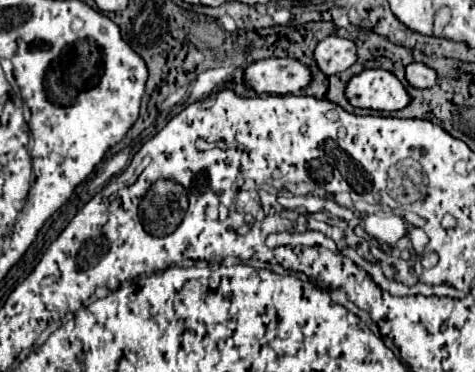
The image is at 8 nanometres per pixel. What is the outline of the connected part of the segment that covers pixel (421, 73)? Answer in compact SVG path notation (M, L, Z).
M413 62L407 66L407 80L413 88L431 88L437 84L437 72L423 62Z

